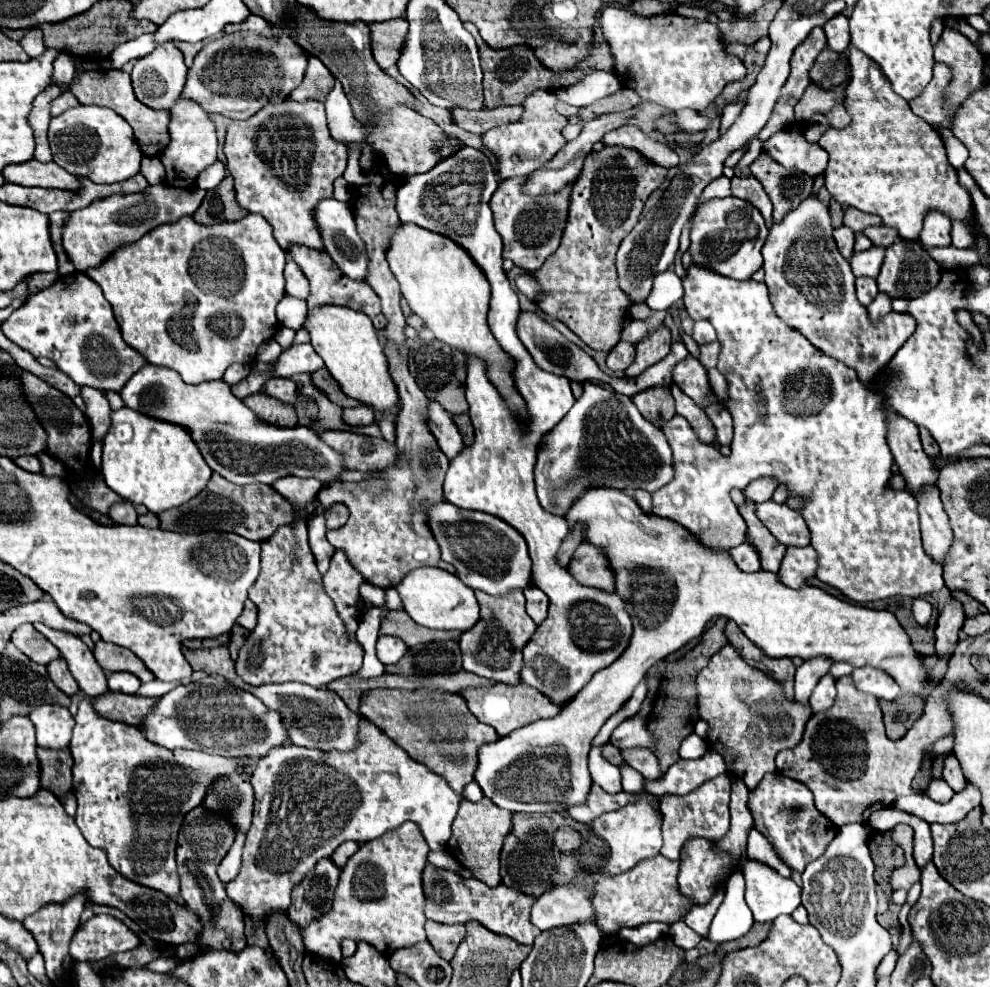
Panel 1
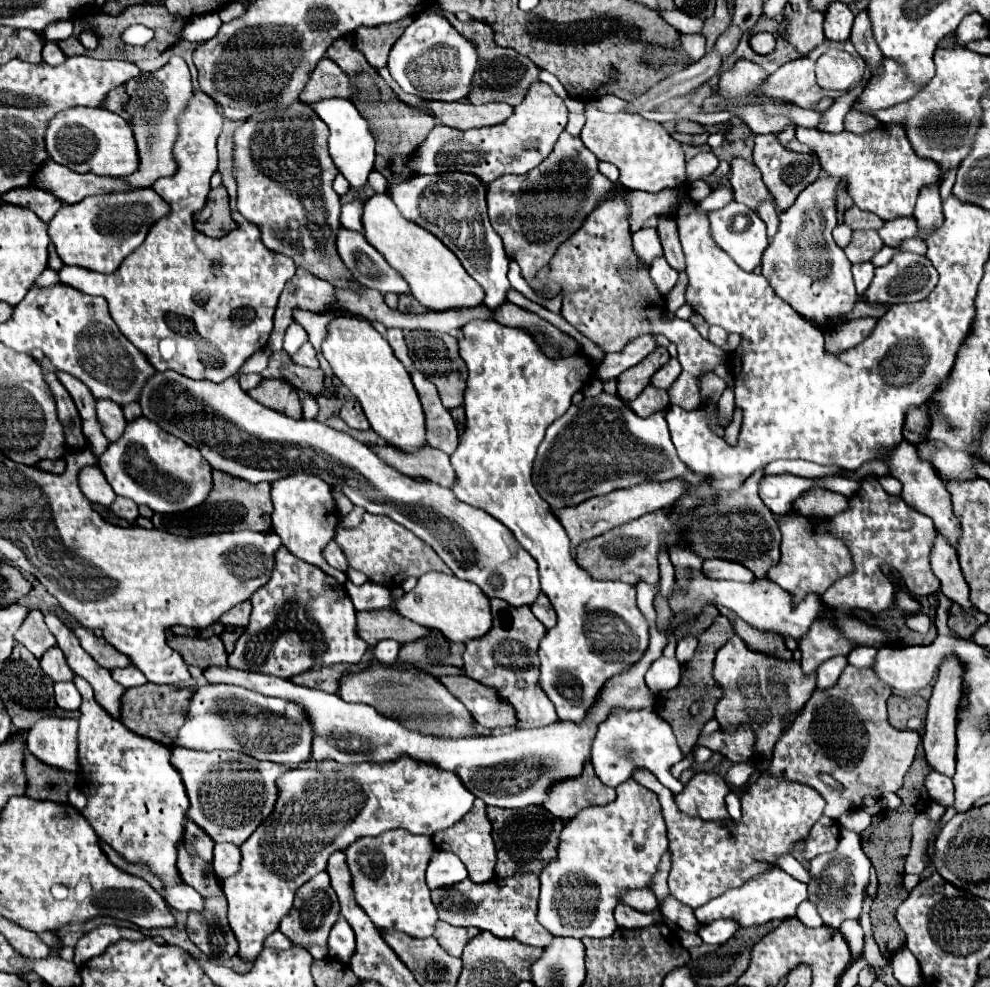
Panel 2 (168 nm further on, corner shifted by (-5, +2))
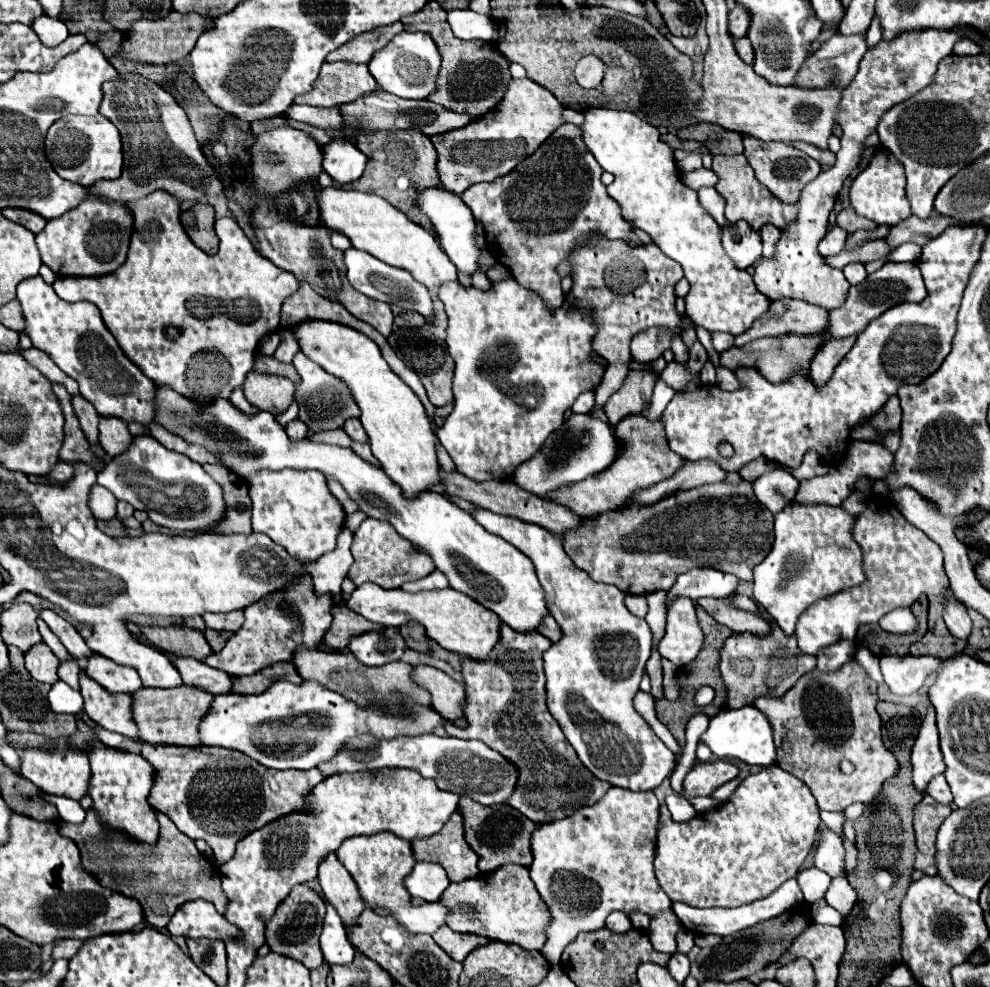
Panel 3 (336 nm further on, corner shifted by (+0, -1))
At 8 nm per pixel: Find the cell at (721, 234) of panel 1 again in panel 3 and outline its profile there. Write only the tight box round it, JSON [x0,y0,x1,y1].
[720,221,762,269]

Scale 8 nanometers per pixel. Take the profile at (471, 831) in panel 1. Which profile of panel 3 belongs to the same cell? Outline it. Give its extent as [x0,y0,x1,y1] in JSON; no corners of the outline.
[412,813,480,883]

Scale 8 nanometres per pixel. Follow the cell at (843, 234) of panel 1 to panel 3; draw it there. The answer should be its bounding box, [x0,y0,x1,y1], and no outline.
[820,225,848,257]

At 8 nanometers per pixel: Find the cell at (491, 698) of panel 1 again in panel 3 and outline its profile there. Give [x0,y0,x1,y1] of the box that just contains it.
[414,665,466,721]

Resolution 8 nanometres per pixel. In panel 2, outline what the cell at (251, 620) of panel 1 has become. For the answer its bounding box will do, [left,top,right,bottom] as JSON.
[219,600,251,628]

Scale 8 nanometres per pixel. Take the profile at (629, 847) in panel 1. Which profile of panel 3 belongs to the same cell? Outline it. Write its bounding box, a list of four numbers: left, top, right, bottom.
[530,787,672,965]

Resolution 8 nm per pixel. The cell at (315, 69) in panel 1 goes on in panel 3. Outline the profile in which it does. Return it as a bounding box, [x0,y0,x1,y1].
[294,63,376,107]

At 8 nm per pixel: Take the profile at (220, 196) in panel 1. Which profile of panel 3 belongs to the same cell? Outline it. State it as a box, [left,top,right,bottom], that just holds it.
[180,203,218,253]

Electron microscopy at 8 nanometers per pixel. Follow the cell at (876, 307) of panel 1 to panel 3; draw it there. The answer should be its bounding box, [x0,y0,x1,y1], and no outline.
[810,335,856,385]

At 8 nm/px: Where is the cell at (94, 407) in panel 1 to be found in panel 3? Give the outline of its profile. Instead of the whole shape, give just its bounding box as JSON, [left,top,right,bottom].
[100,417,132,457]

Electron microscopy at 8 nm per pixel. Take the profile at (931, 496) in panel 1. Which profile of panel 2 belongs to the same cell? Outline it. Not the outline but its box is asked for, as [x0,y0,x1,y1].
[931,534,973,612]

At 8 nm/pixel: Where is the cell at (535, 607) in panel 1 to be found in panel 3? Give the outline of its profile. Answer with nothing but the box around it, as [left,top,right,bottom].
[538,615,560,641]

